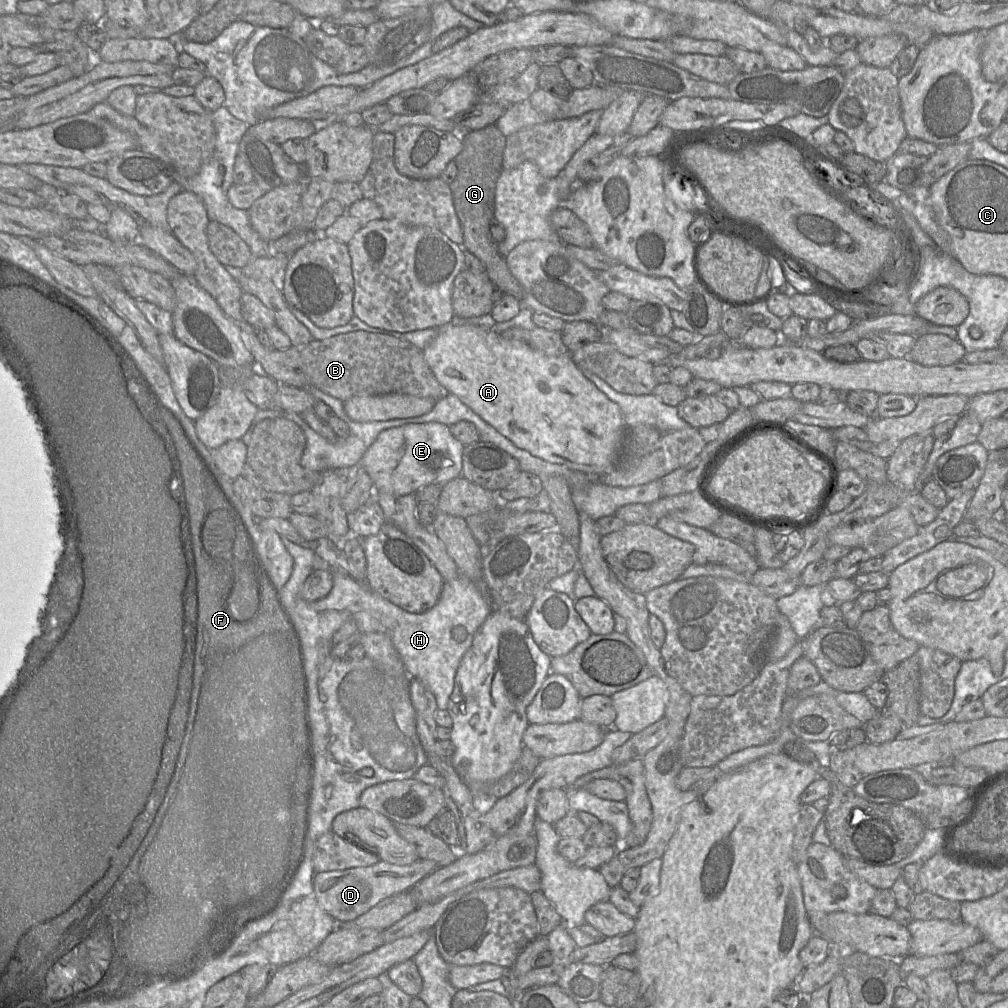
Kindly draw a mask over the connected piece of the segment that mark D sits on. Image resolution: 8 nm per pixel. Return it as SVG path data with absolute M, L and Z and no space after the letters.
M423 859L410 865L394 865L380 860L368 867L316 873L314 892L319 906L338 923L351 922L381 901L409 891L437 868L439 867L433 861Z

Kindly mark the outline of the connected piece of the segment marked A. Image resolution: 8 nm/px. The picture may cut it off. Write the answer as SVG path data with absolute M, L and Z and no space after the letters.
M450 322L437 328L434 339L422 351L437 381L517 447L595 476L616 464L627 430L621 409L583 375L570 354L549 356L524 342L506 340L492 329Z

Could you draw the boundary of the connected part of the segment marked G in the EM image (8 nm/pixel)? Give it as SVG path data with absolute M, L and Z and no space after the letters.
M495 124L459 136L462 137L463 149L453 160L458 172L449 186L462 227L462 246L464 250L470 251L482 261L488 277L495 286L499 287L504 294L512 295L521 301L524 297L523 288L510 272L505 257L499 251L499 243L494 240L490 232L490 223L495 211L496 185L503 171L503 155L507 137Z

